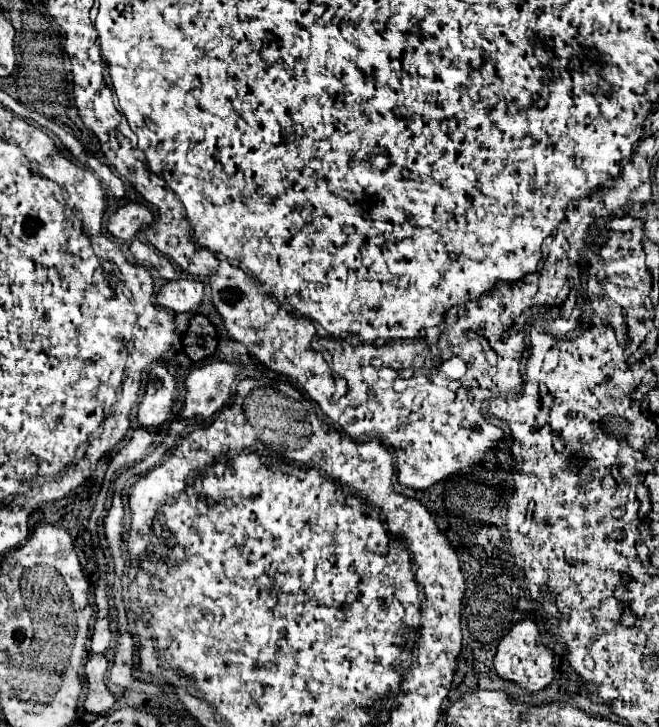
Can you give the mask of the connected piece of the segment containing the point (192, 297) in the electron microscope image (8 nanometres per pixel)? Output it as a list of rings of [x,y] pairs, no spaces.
[[[173,279],[157,293],[157,303],[173,313],[187,313],[201,305],[205,287],[193,279]]]

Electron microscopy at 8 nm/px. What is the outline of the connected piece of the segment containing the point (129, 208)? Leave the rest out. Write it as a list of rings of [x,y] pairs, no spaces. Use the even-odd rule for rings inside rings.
[[[127,203],[123,207],[119,207],[107,221],[107,231],[123,241],[129,243],[135,239],[135,235],[149,227],[153,223],[153,213],[149,211],[149,207],[139,205],[139,203]]]

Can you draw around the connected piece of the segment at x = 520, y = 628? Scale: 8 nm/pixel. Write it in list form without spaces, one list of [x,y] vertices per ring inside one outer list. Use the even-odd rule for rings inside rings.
[[[529,617],[521,619],[517,625],[513,625],[513,629],[501,639],[493,665],[501,679],[513,681],[521,689],[527,689],[531,693],[545,689],[553,679],[553,655],[545,645],[541,645],[539,629]]]

